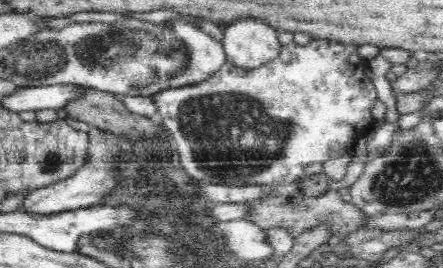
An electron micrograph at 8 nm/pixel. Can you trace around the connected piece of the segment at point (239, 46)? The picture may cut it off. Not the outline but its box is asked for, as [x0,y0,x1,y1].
[222,19,282,69]

